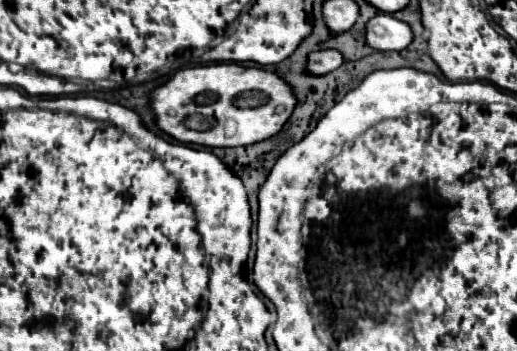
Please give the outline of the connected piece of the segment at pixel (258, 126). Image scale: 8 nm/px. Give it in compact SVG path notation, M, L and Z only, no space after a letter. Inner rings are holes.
M216 63L206 67L180 69L168 83L152 91L152 109L156 111L158 127L180 143L204 147L240 147L270 139L290 119L296 103L298 101L294 97L294 89L290 89L290 85L282 81L282 77L272 71L242 67L238 63ZM248 91L262 91L270 97L270 101L256 109L240 107L236 99ZM192 113L204 113L204 117L212 117L212 127L206 131L188 129L184 125L184 119Z

